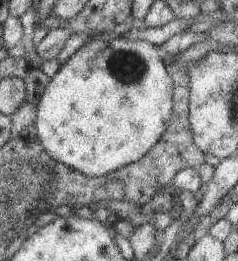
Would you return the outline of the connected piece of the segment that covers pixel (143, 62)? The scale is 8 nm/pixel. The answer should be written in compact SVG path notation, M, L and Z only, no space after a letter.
M90 41L50 79L40 98L35 128L53 160L87 176L103 176L142 159L159 143L173 122L174 82L166 71L160 47L133 41L131 51L115 51L105 41Z

